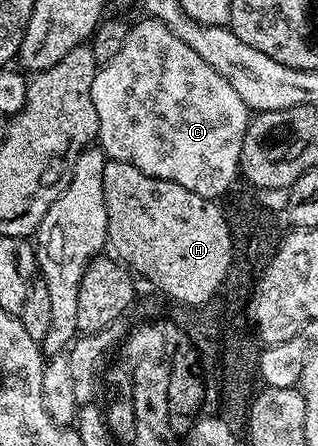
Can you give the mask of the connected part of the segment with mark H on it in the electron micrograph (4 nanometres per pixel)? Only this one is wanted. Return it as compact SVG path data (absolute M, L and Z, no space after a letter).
M107 160L104 167L104 203L108 207L109 248L127 270L147 277L162 293L182 307L202 307L214 298L228 275L230 237L223 206L202 198L180 184L153 178L126 162Z

